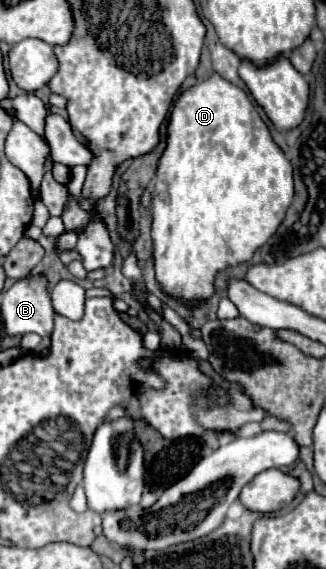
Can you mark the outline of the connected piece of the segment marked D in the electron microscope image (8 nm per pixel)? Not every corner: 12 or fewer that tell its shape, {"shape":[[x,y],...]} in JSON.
{"shape":[[219,74],[171,110],[157,282],[187,306],[281,226],[293,168]]}

